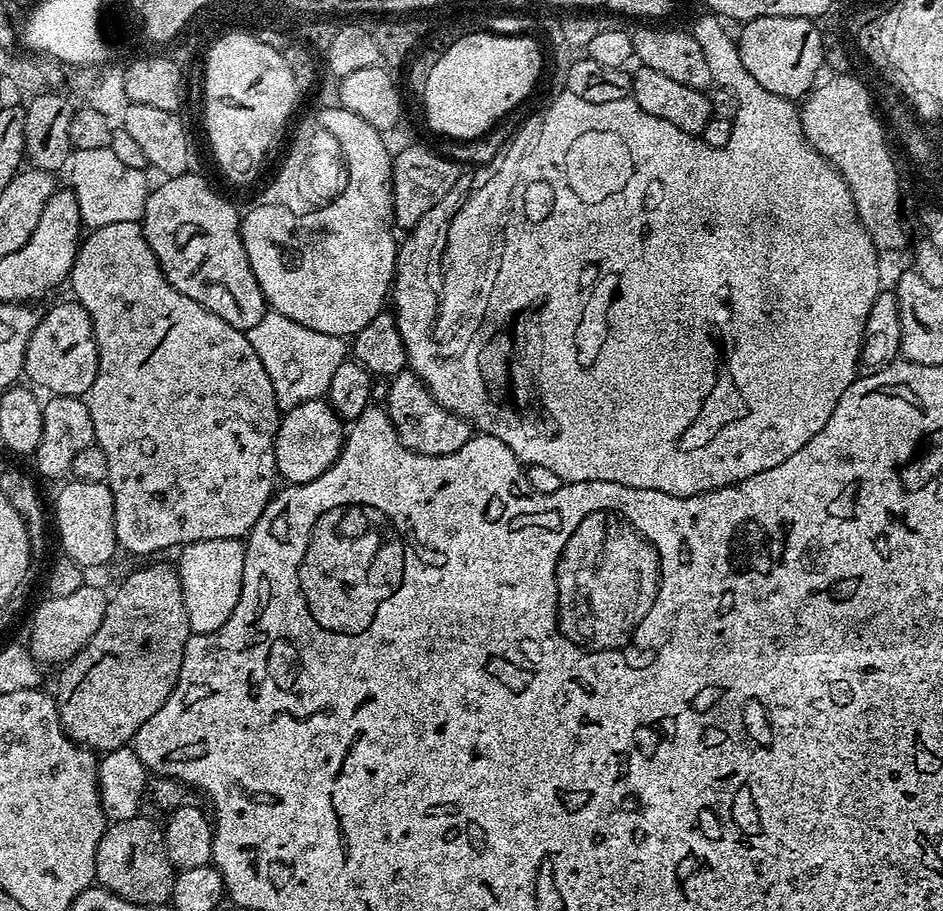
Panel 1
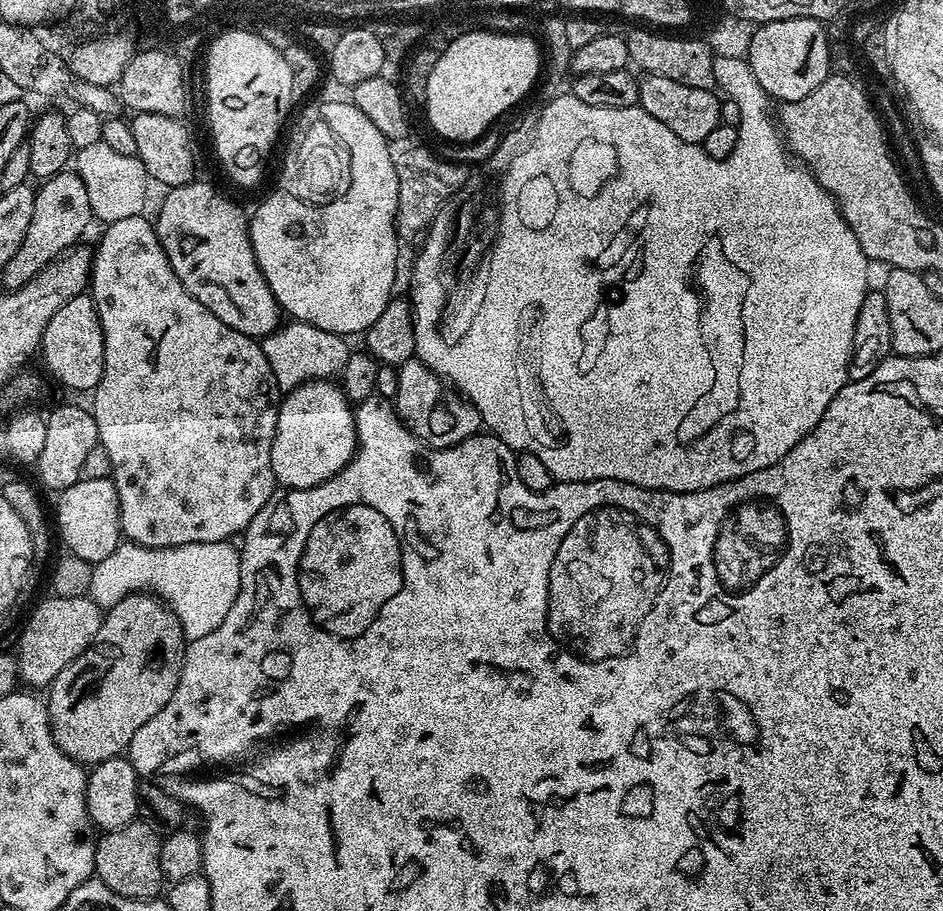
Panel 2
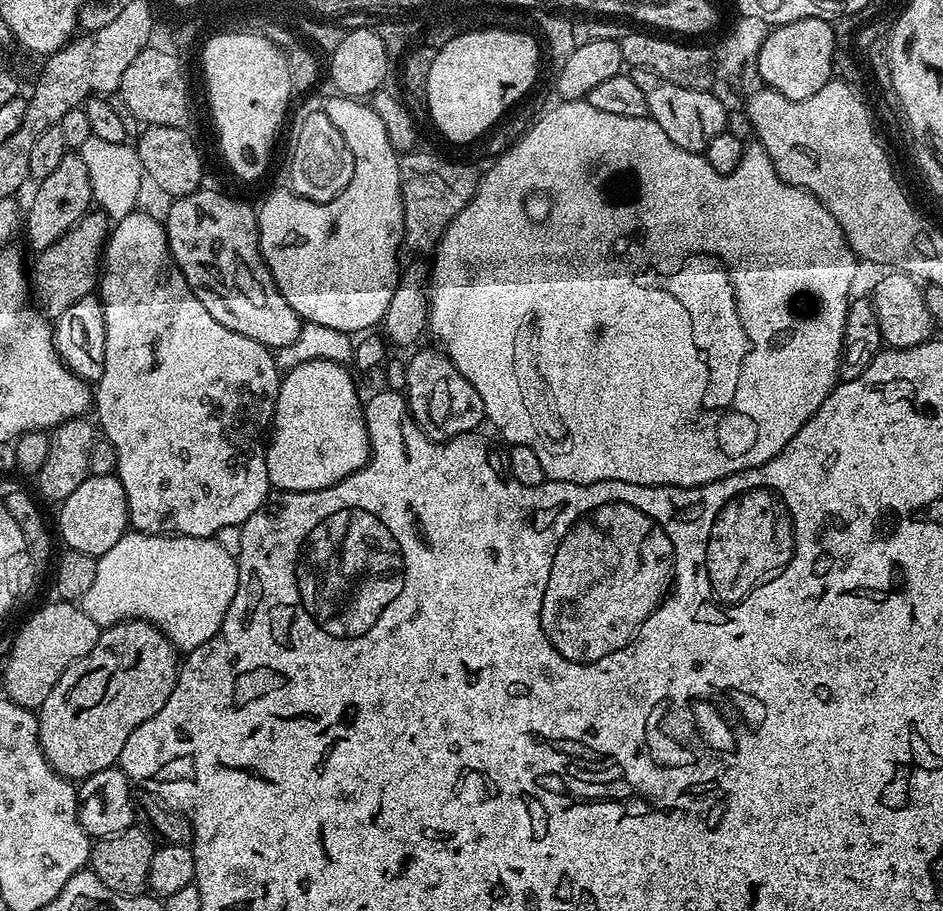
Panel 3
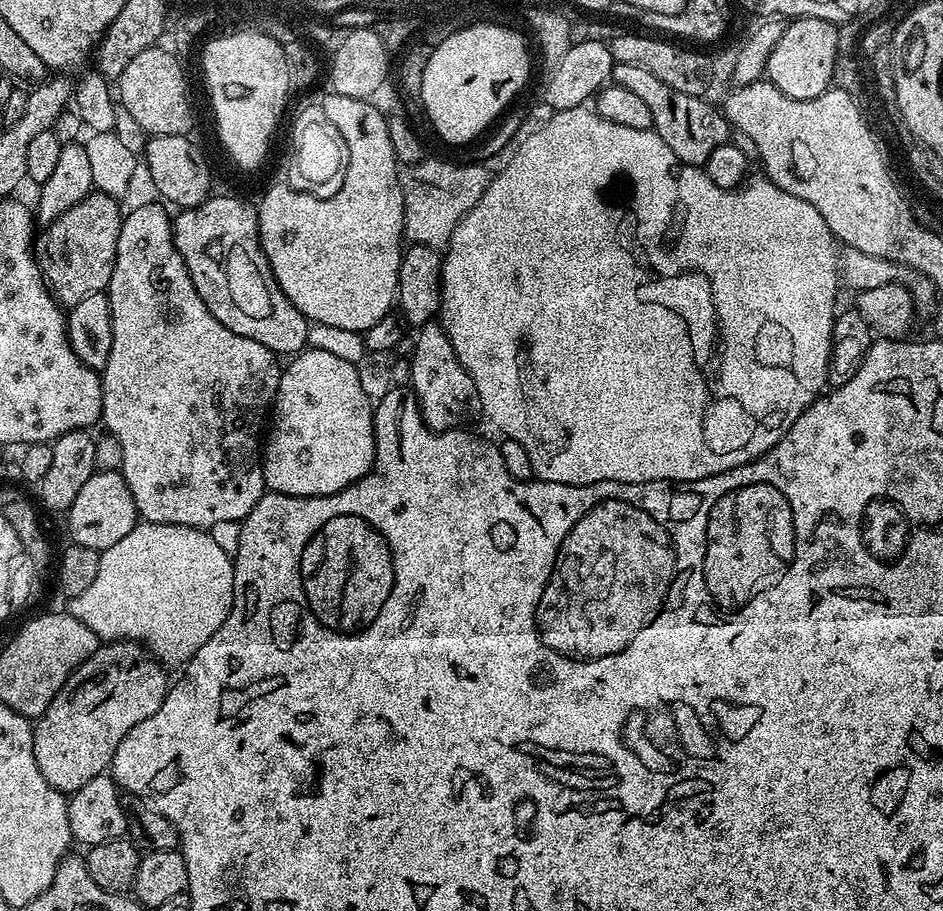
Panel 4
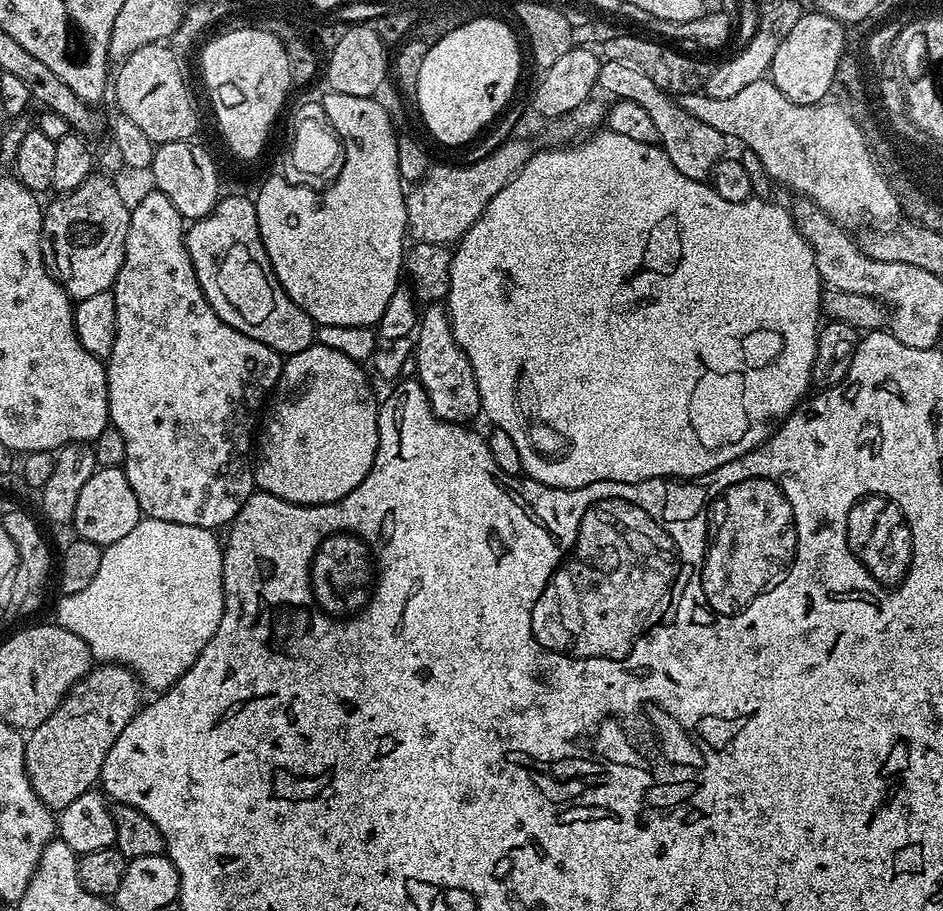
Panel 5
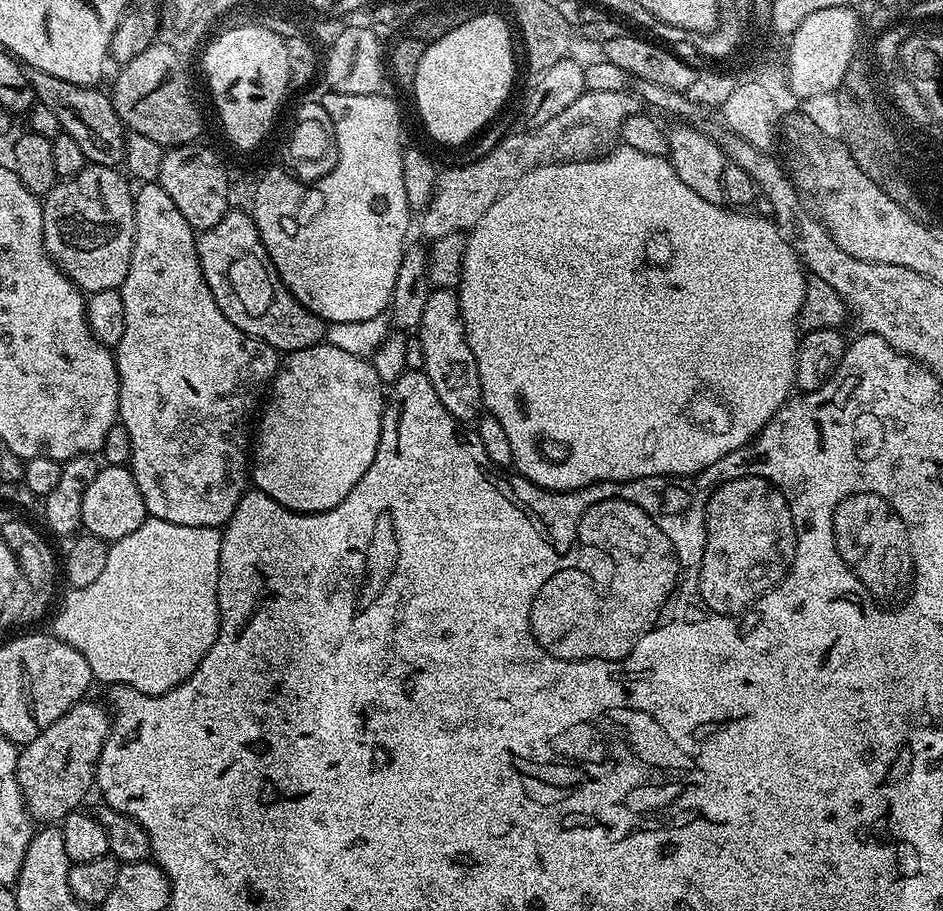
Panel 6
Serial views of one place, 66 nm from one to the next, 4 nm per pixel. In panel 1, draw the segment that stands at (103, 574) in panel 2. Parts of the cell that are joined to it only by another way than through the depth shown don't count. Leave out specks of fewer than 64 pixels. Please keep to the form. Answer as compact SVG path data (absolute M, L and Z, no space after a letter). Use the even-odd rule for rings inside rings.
M210 538L206 542L185 544L179 549L180 589L193 633L218 630L218 626L234 614L234 606L238 606L238 598L242 594L244 546L243 539Z

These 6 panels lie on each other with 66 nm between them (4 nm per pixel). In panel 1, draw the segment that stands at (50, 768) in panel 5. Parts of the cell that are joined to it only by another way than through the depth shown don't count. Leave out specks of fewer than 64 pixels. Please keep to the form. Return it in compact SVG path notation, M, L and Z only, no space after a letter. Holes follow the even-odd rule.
M148 564L145 568L140 568L137 572L130 573L129 576L117 586L116 593L111 593L111 595L108 596L106 614L102 618L102 626L98 626L98 634L94 634L94 638L90 638L90 642L84 649L63 665L62 671L64 671L64 673L60 676L60 689L55 689L54 695L56 697L60 721L64 727L64 733L67 734L72 741L80 745L81 748L89 749L96 754L113 752L116 748L131 745L132 739L136 737L136 732L142 726L142 722L146 722L146 718L151 718L153 714L158 714L158 710L162 710L162 702L166 702L166 698L170 698L170 694L178 682L178 674L182 670L184 647L191 635L193 635L193 630L188 621L188 615L186 614L186 602L182 598L179 571L177 571L173 565L171 568L168 564Z

